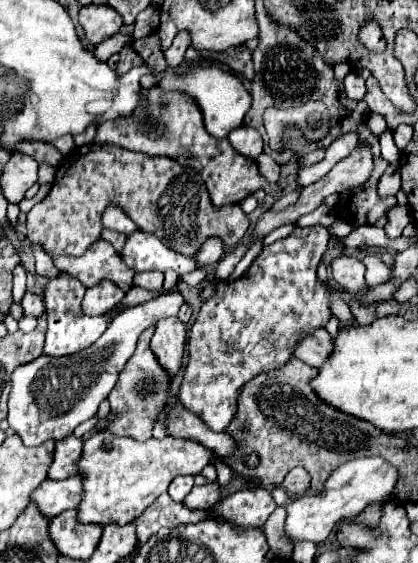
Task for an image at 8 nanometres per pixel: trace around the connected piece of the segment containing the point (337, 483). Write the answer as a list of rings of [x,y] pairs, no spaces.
[[[364,457],[364,459],[352,459],[344,465],[340,465],[332,475],[326,479],[324,487],[316,495],[302,495],[302,497],[290,497],[284,487],[276,487],[272,491],[272,497],[278,505],[284,505],[288,511],[284,532],[290,541],[312,541],[320,545],[332,531],[332,527],[344,519],[352,519],[360,515],[368,505],[372,503],[384,503],[390,499],[394,487],[396,487],[398,471],[388,461],[380,457]]]

